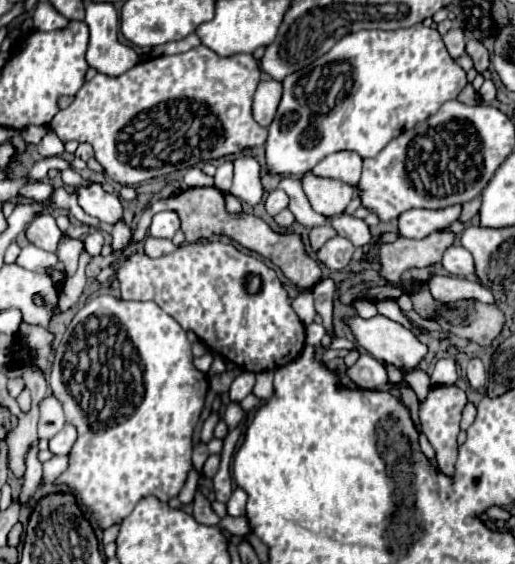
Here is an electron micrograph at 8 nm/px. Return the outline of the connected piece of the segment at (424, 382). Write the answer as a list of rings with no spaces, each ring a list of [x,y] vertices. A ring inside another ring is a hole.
[[[384,364],[384,366],[386,366],[386,370],[388,370],[390,380],[406,380],[406,382],[412,386],[412,390],[416,392],[418,400],[424,400],[424,398],[426,398],[428,390],[430,390],[430,376],[428,376],[424,370],[420,370],[420,368],[400,370],[400,368],[390,366],[390,364]]]

